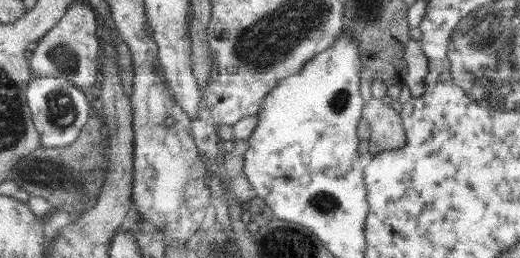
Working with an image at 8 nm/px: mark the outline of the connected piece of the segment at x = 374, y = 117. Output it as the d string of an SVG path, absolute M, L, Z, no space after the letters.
M373 97L365 102L364 119L371 128L369 156L404 147L407 135L403 119L382 98Z

